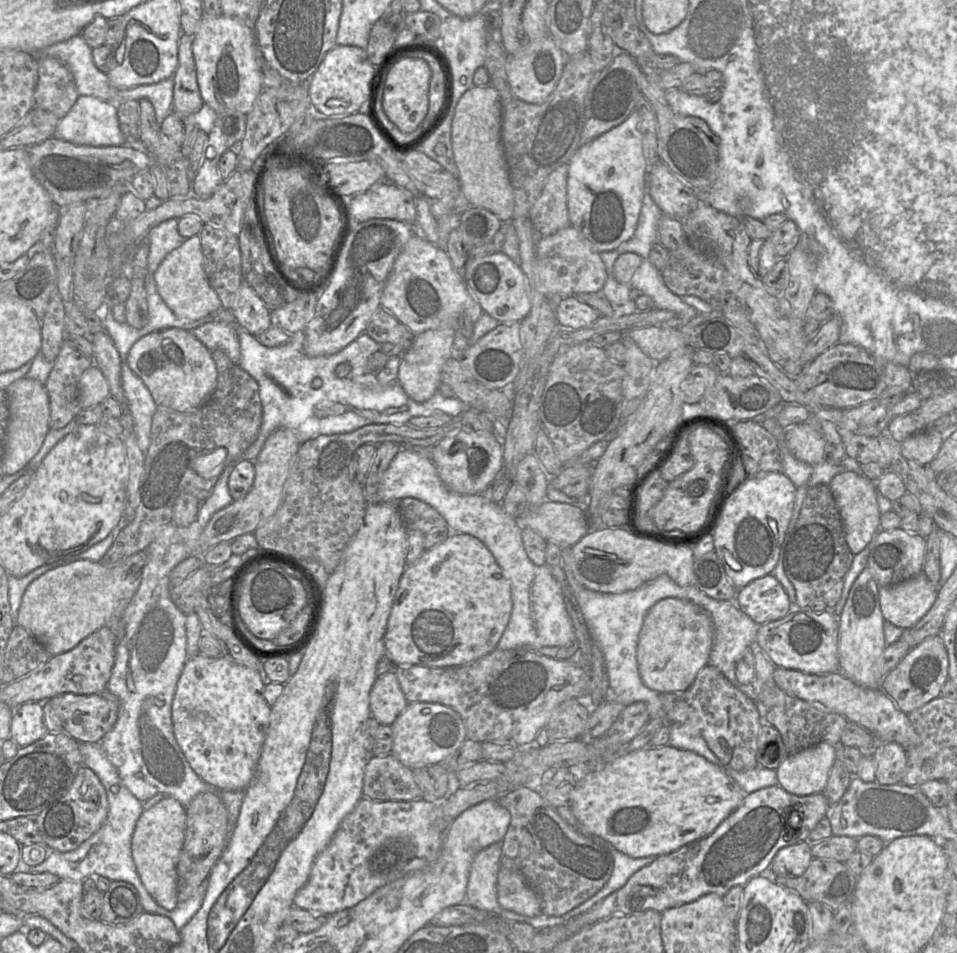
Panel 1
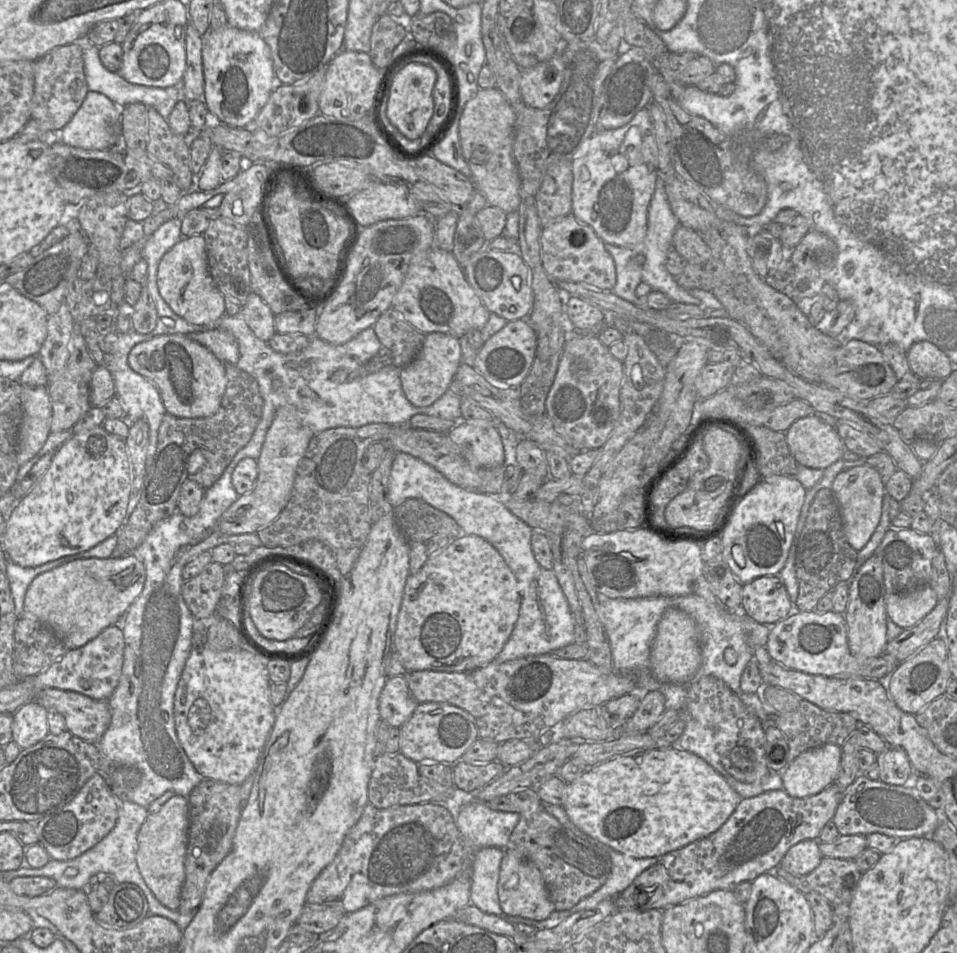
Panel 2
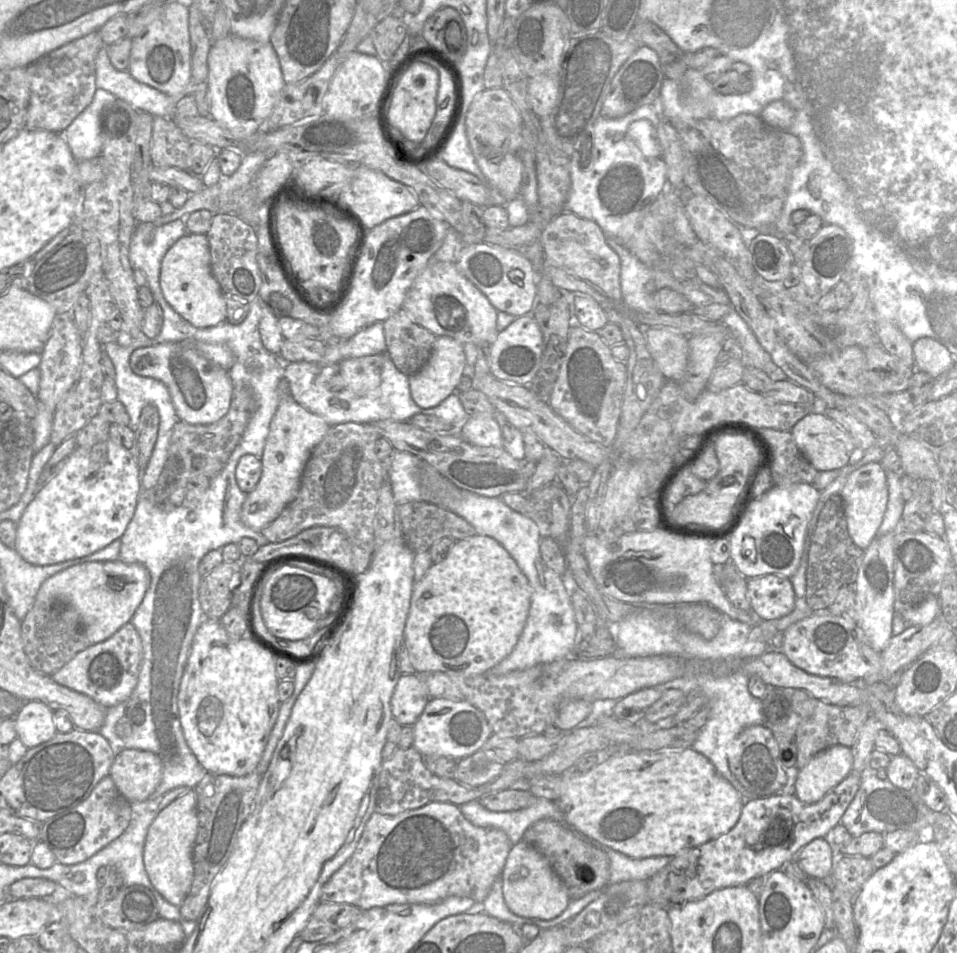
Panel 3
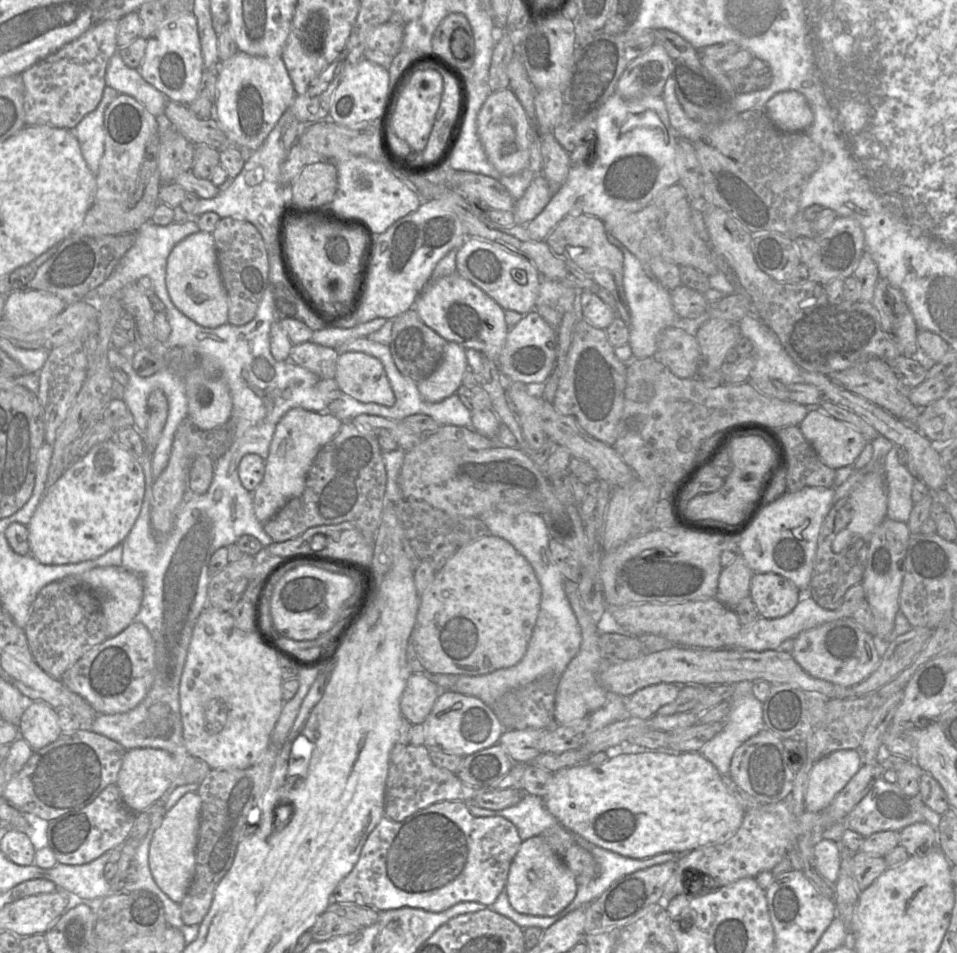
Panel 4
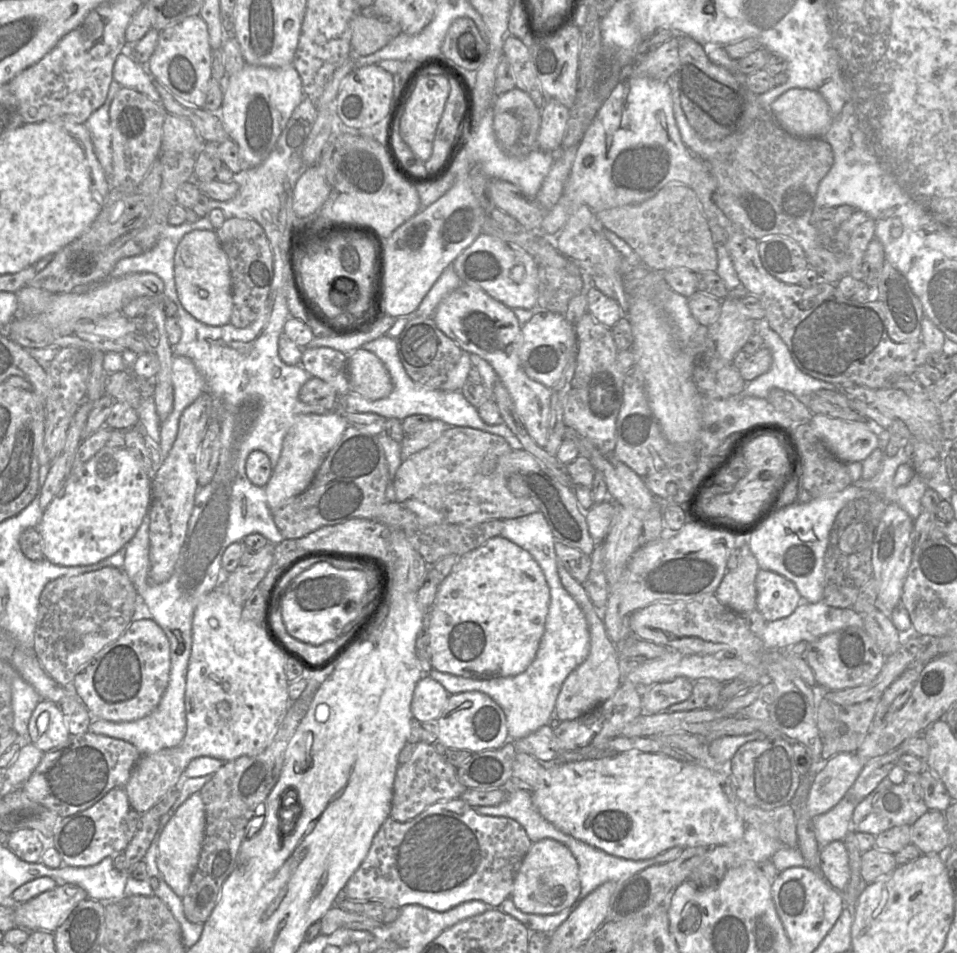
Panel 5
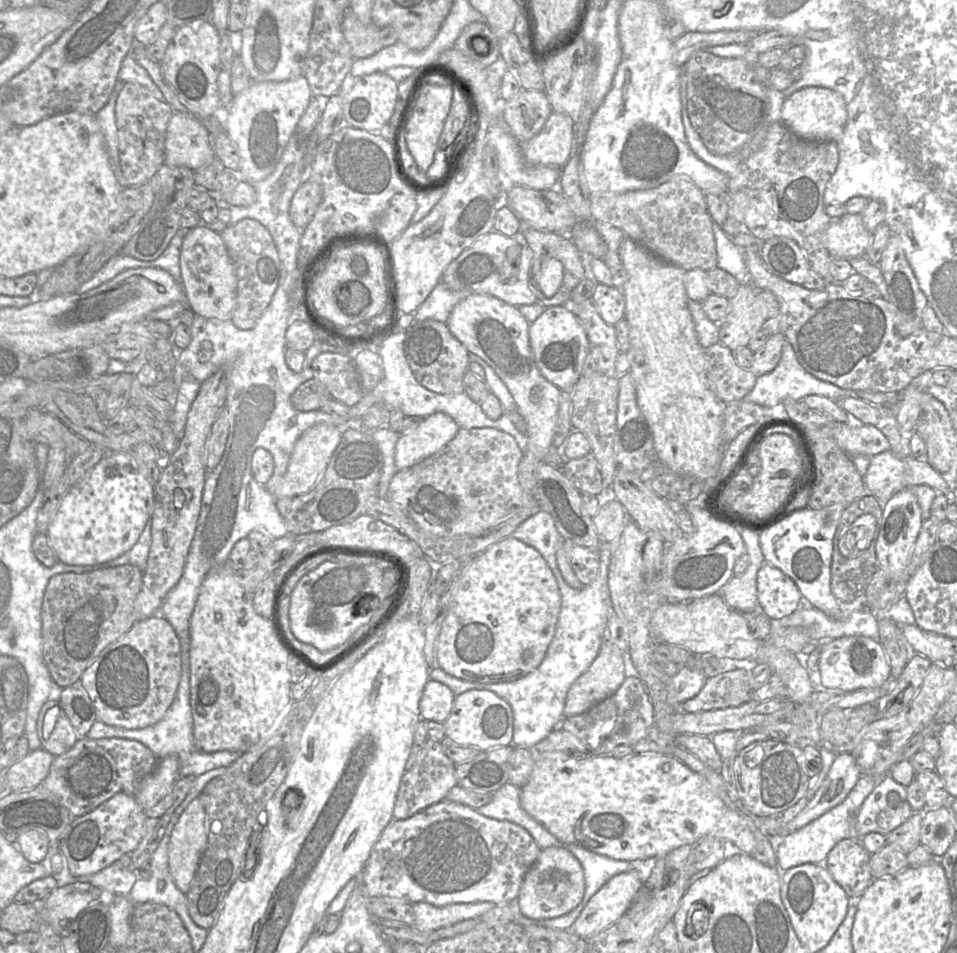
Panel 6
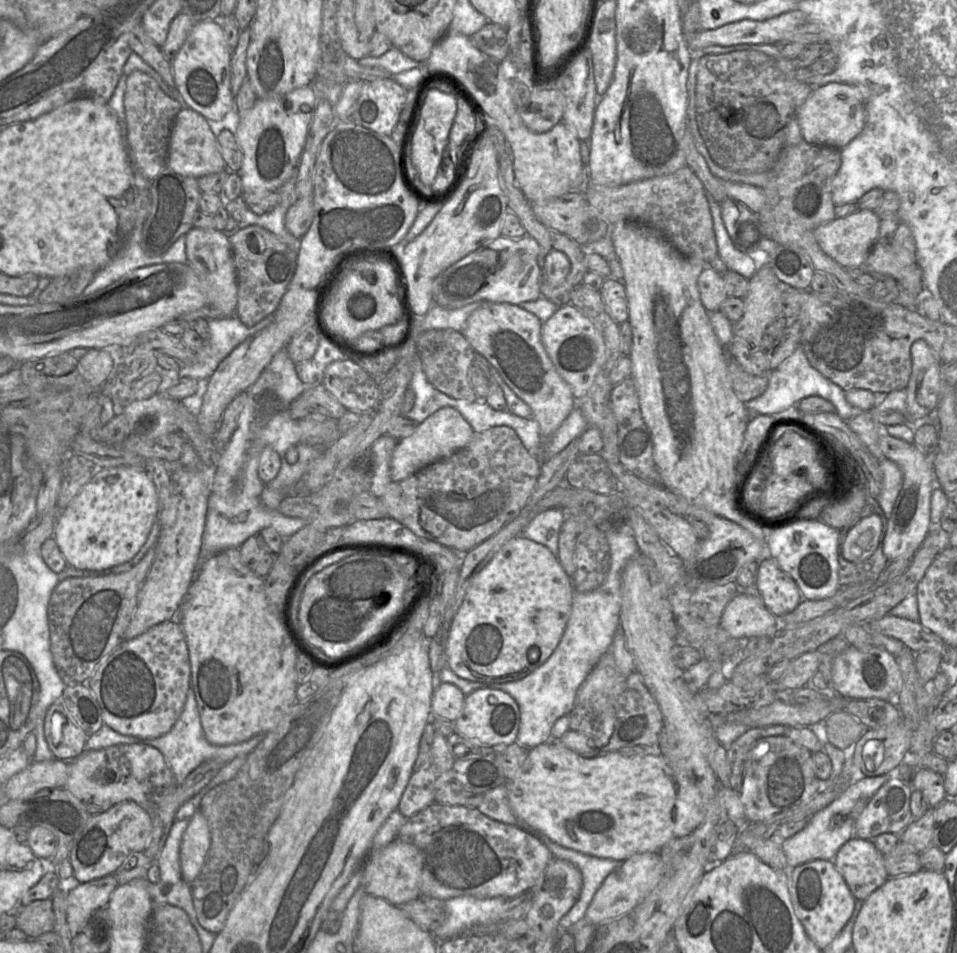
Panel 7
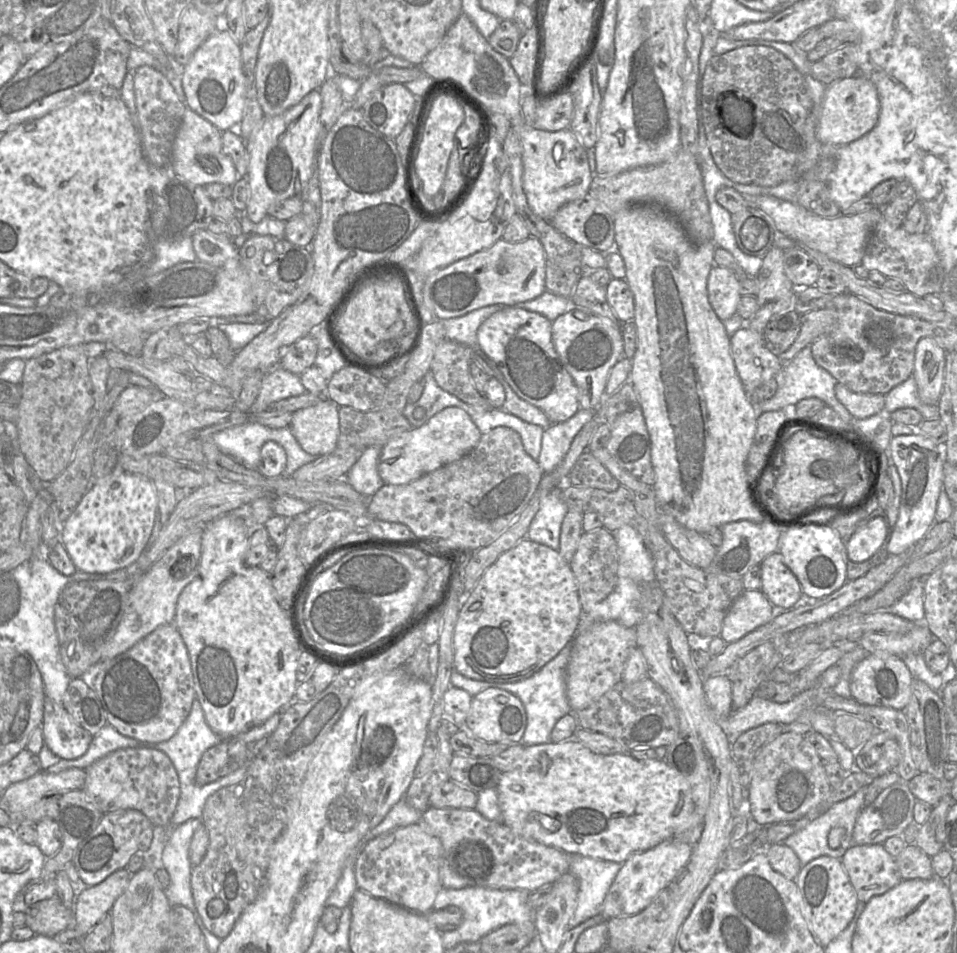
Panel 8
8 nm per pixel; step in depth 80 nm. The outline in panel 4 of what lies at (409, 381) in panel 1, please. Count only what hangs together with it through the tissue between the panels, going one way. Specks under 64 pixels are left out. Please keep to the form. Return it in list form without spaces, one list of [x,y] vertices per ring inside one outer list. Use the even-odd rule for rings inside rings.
[[[447,341],[439,366],[430,376],[417,382],[418,390],[424,400],[440,402],[457,392],[468,369],[465,348]]]

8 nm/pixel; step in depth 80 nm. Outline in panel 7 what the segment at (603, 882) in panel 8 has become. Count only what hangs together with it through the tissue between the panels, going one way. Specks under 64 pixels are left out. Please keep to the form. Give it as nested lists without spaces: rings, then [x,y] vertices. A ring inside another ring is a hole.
[[[542,836],[540,840],[548,847],[553,857],[567,860],[574,864],[582,874],[583,886],[579,899],[559,922],[560,931],[568,930],[573,924],[585,918],[586,910],[606,877],[619,868],[623,861],[599,858],[561,846]]]

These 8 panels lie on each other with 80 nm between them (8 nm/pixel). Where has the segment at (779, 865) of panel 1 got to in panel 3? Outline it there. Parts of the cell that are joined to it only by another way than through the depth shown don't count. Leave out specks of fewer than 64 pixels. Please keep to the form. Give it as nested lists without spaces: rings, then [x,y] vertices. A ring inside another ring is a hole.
[[[817,838],[805,845],[795,860],[808,877],[827,878],[834,863],[834,852],[825,838]]]

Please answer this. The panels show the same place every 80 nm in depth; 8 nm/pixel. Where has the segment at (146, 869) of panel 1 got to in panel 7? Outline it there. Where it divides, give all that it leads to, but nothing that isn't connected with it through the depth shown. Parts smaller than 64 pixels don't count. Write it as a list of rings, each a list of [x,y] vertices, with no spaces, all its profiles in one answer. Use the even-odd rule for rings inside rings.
[[[201,810],[190,818],[185,830],[181,847],[180,863],[183,879],[191,885],[204,864],[210,848],[210,829]]]

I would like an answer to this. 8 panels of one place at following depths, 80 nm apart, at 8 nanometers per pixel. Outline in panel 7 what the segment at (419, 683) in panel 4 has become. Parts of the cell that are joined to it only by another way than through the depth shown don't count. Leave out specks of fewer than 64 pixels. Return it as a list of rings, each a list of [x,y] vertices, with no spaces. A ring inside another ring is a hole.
[[[436,683],[432,696],[431,711],[433,717],[454,722],[462,713],[465,694],[450,683]]]

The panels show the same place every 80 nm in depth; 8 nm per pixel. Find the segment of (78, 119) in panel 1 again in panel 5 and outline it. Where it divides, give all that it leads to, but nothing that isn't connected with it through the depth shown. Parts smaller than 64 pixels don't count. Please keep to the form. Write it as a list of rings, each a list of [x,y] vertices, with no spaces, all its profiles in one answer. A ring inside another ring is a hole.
[[[113,80],[109,86],[105,102],[84,123],[90,133],[96,157],[107,178],[112,173],[112,131],[109,109],[114,97],[121,88],[122,86]]]

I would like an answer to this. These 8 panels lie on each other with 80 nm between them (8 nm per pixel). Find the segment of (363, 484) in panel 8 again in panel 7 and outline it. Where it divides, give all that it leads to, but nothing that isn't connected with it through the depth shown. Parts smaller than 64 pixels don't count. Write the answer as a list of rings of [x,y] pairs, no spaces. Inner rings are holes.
[[[383,434],[370,447],[373,456],[373,477],[369,492],[378,498],[384,495],[386,488],[392,482],[390,463],[397,442],[396,438]]]

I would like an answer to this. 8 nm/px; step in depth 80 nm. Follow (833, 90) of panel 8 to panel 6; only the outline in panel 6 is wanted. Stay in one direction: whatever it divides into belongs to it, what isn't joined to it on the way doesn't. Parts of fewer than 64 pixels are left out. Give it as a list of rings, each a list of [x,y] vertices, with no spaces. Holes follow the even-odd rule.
[[[807,87],[786,98],[781,109],[781,121],[794,134],[805,140],[837,142],[847,122],[847,107],[843,97],[828,88]]]

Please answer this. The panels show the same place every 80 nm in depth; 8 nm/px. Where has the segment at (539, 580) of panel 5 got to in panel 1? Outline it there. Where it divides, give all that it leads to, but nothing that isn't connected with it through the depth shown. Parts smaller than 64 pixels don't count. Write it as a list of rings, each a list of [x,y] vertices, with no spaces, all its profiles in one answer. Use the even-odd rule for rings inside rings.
[[[452,532],[443,542],[435,545],[431,549],[425,550],[418,560],[405,568],[396,591],[393,606],[388,618],[386,632],[384,636],[384,645],[387,656],[394,666],[421,665],[427,667],[451,667],[466,664],[479,659],[496,649],[497,644],[506,629],[511,612],[513,609],[513,600],[511,586],[505,577],[501,567],[490,550],[475,536]]]

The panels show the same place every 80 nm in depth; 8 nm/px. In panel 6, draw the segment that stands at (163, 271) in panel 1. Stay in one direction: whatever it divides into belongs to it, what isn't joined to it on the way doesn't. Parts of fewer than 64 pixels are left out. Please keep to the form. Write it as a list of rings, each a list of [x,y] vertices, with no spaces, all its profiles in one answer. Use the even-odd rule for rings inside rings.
[[[196,226],[184,237],[180,252],[180,283],[187,307],[207,319],[232,320],[237,302],[237,276],[221,235]]]

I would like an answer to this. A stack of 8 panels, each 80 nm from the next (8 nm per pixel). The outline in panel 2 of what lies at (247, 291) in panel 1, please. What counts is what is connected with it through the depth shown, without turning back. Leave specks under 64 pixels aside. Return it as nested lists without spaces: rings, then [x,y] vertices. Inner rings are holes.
[[[252,292],[241,313],[253,333],[263,342],[268,343],[276,333],[275,314],[270,307]]]

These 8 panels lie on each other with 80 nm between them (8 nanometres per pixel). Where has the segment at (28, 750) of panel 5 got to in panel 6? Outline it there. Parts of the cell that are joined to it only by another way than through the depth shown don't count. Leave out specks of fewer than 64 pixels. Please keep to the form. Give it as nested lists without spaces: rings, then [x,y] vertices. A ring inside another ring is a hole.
[[[43,748],[30,751],[5,771],[8,790],[24,791],[41,785],[47,777],[55,756]]]

